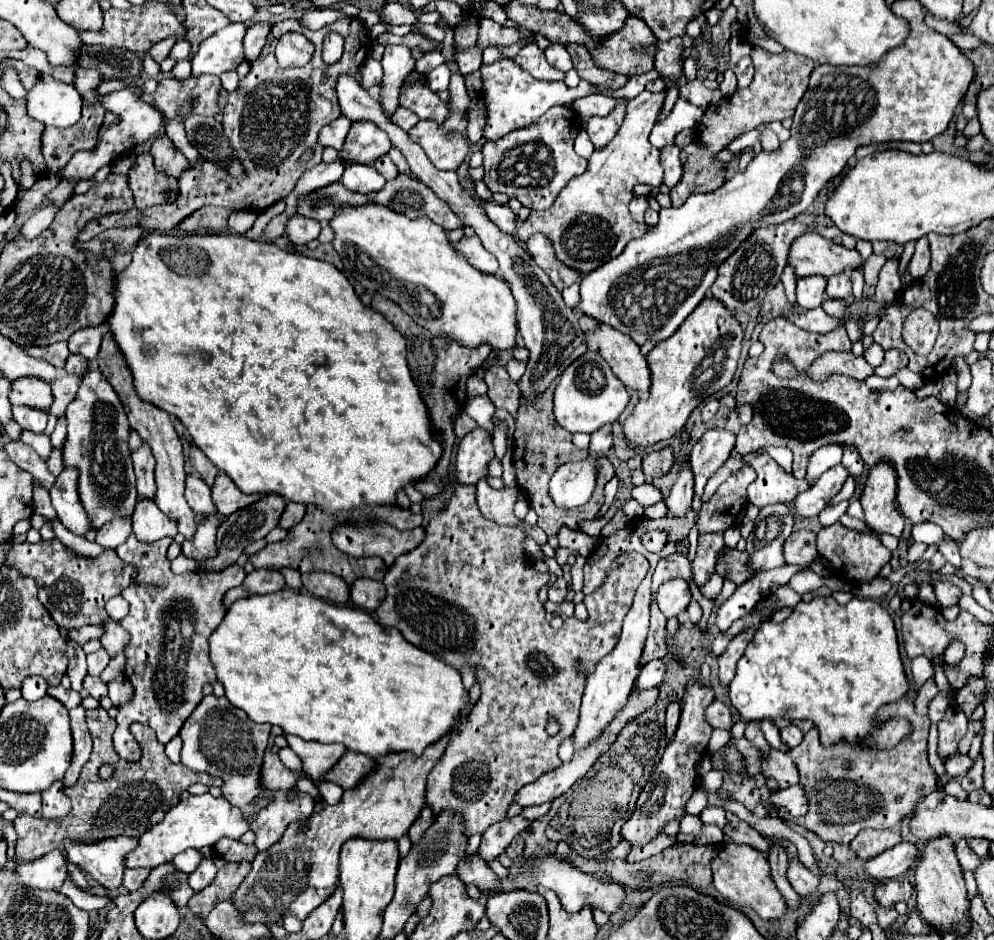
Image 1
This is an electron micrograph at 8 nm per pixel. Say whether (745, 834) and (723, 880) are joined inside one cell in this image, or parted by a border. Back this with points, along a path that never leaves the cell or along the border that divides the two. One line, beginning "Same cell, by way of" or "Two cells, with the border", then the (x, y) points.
Two cells, with the border (728, 840), (731, 840), (736, 844), (751, 846), (752, 848), (755, 848), (756, 850), (762, 852), (762, 854), (765, 857), (767, 857)

